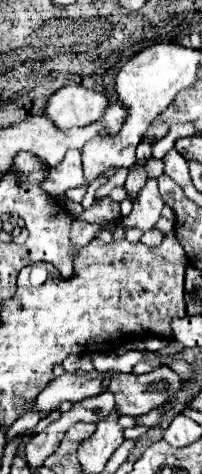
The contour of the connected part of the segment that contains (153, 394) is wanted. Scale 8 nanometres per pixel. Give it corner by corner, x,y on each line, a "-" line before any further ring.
166,366
150,374
112,374
108,392
116,398
116,410
124,416
142,416
152,408
162,406
178,388
180,376

